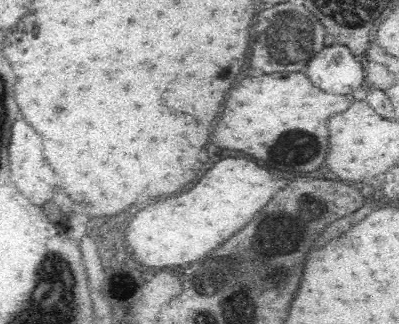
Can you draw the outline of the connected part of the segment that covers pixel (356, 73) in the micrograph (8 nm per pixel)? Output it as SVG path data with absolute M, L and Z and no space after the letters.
M328 43L312 55L305 71L328 94L350 96L366 89L363 64L344 45Z

